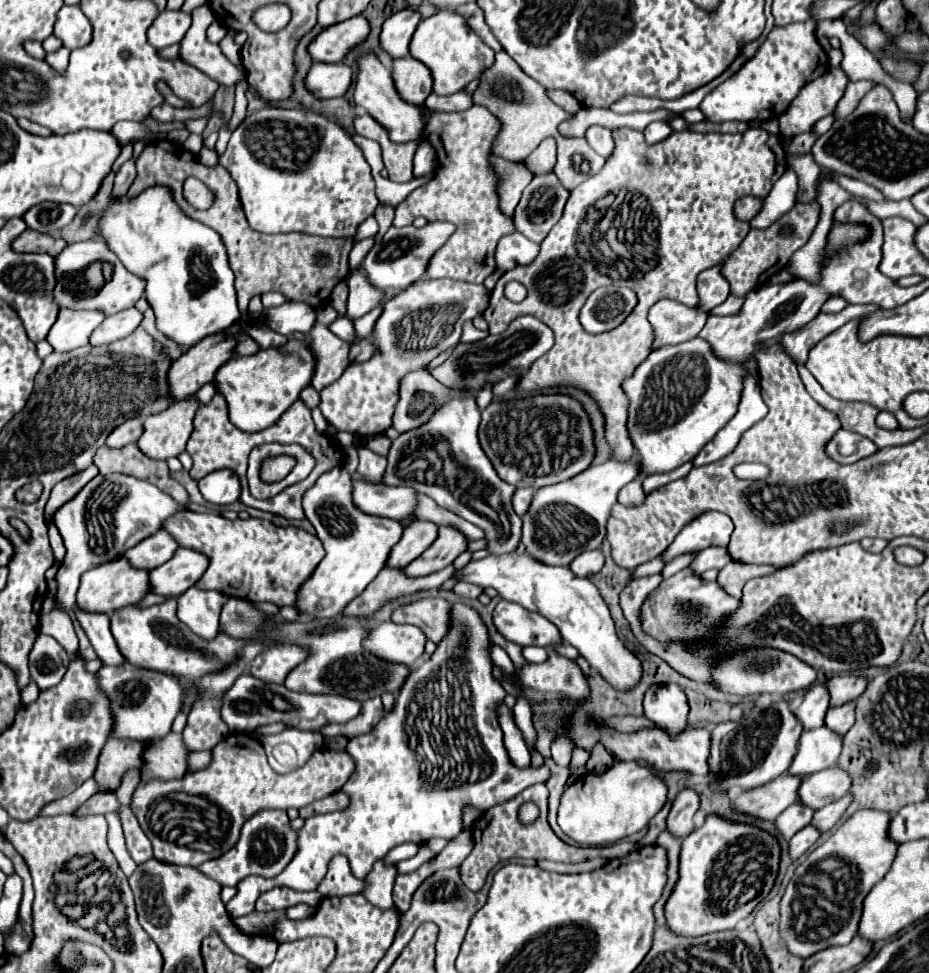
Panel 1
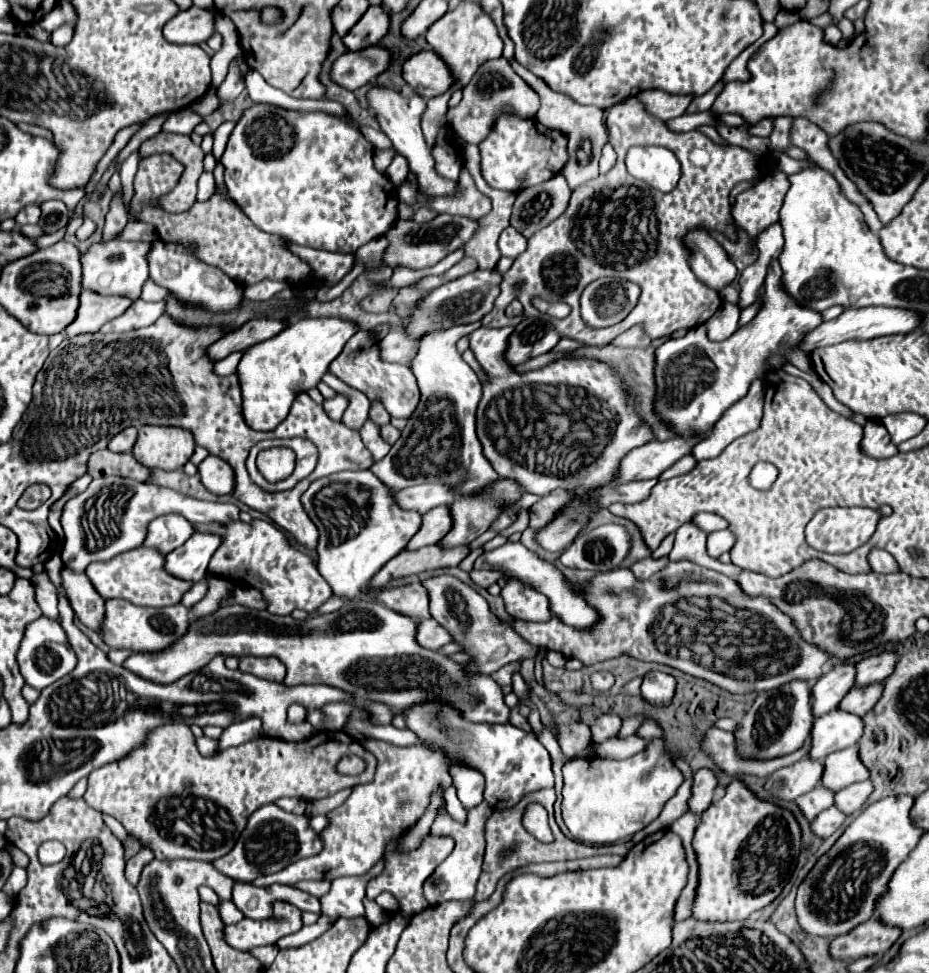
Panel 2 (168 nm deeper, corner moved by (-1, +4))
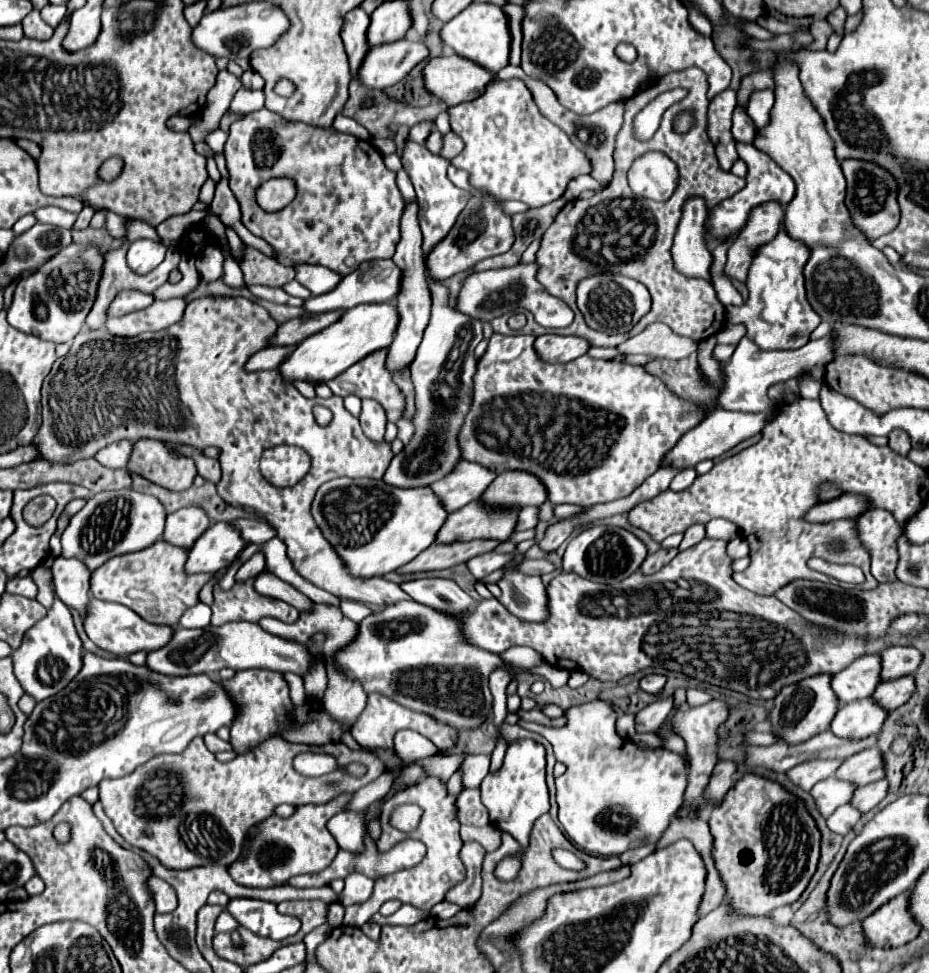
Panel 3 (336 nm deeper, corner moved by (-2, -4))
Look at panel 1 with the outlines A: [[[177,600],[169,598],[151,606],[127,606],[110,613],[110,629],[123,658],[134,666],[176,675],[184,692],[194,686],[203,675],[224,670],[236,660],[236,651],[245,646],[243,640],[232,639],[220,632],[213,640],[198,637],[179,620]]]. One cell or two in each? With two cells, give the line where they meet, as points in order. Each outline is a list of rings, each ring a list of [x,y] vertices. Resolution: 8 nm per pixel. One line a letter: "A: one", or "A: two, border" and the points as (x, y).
A: one

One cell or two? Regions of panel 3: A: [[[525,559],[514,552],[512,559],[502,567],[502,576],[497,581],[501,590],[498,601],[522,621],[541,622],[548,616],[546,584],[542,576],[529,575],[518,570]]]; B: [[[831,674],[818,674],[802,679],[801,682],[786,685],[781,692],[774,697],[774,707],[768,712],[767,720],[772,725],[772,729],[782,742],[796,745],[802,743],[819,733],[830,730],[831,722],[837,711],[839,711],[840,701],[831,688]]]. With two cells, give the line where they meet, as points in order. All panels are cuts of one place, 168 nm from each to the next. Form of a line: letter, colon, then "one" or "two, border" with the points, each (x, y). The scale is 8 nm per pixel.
A: one
B: one

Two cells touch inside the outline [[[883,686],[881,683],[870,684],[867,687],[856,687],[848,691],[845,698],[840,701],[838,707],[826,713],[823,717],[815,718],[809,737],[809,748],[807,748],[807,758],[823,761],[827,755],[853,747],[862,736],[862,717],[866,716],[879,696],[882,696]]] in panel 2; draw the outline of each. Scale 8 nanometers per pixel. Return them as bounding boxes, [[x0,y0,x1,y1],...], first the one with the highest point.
[[837,683,883,717],[806,709,862,761]]

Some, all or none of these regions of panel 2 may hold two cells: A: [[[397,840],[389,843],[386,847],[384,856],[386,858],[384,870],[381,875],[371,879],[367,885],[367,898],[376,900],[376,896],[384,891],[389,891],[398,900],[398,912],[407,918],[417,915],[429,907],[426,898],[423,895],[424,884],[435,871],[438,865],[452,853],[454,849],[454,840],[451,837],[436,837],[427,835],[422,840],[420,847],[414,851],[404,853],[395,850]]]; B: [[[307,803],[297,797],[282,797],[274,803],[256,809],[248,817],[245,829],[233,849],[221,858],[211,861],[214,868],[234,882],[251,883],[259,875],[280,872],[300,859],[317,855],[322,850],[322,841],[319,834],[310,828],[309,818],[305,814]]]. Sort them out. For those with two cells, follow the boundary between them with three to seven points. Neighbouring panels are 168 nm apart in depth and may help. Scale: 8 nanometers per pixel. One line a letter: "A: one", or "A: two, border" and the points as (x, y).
A: one
B: two, border (274, 804), (288, 812), (304, 814)

